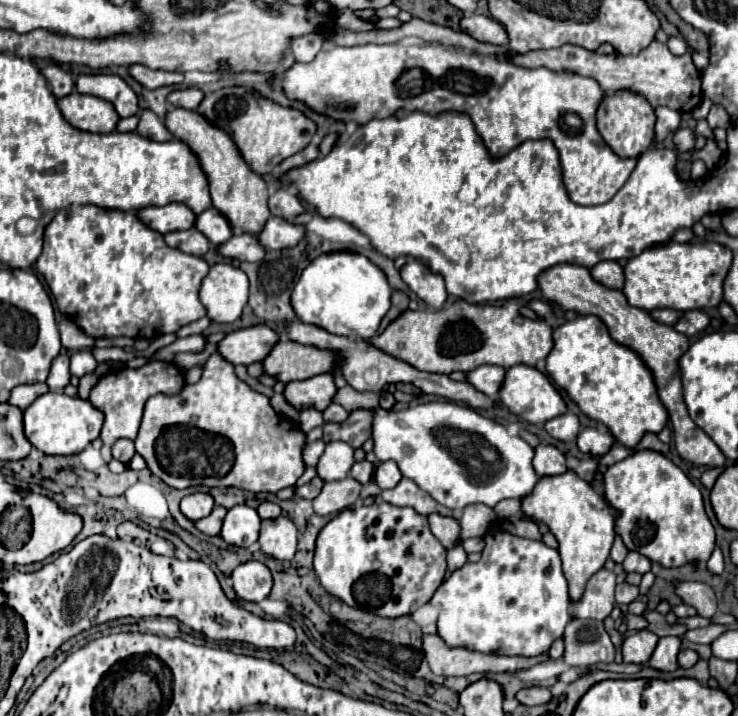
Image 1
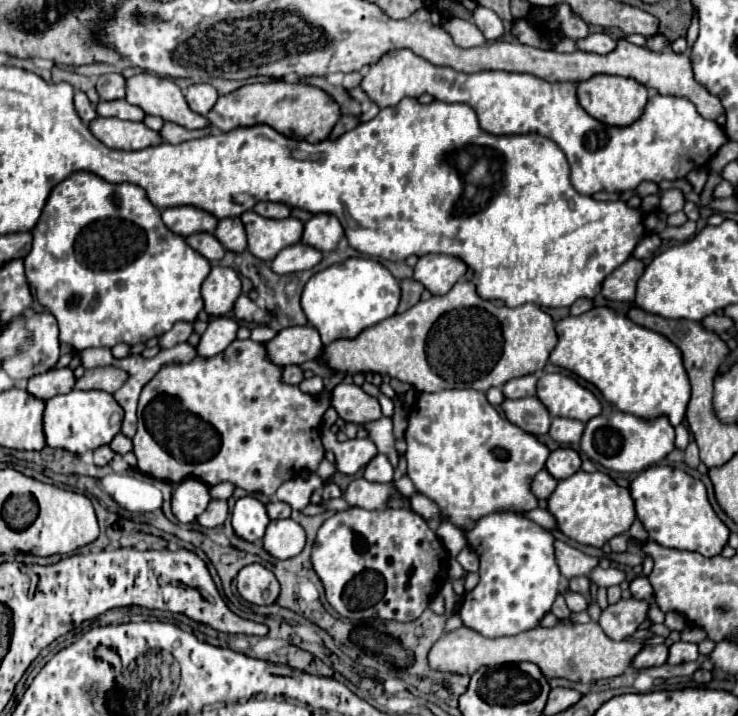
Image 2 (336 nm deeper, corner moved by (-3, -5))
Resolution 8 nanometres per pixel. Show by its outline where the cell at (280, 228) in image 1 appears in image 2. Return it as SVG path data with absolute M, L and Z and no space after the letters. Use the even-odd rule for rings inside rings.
M320 213L320 215L314 215L306 223L302 243L312 245L320 251L334 251L342 237L344 237L344 229L342 229L338 217L328 215L328 213Z

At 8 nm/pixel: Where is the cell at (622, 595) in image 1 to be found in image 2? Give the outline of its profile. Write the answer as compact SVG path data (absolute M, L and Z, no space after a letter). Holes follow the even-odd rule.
M644 575L636 577L636 579L630 583L630 593L632 593L634 599L644 599L644 601L648 601L648 603L654 599L654 595L652 595L652 585L650 585L650 581L648 581Z

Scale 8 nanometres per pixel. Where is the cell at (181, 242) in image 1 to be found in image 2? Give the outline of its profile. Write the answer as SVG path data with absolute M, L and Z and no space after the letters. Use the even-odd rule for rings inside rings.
M194 233L194 235L186 237L186 241L192 249L202 253L208 261L220 261L226 253L222 243L212 233Z

